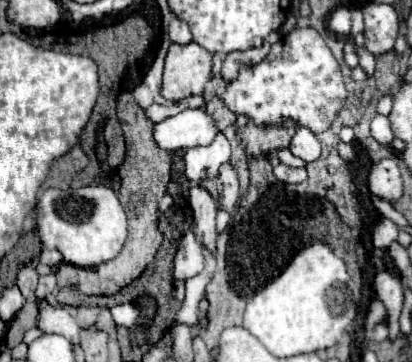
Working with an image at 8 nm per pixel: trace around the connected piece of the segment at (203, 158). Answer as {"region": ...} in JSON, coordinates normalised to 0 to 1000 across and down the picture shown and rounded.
{"region":[[[529,365],[515,398],[456,409],[447,420],[447,453],[451,453],[447,481],[461,503],[490,503],[500,492],[524,492],[549,436],[558,436],[558,398],[549,376]]]}

